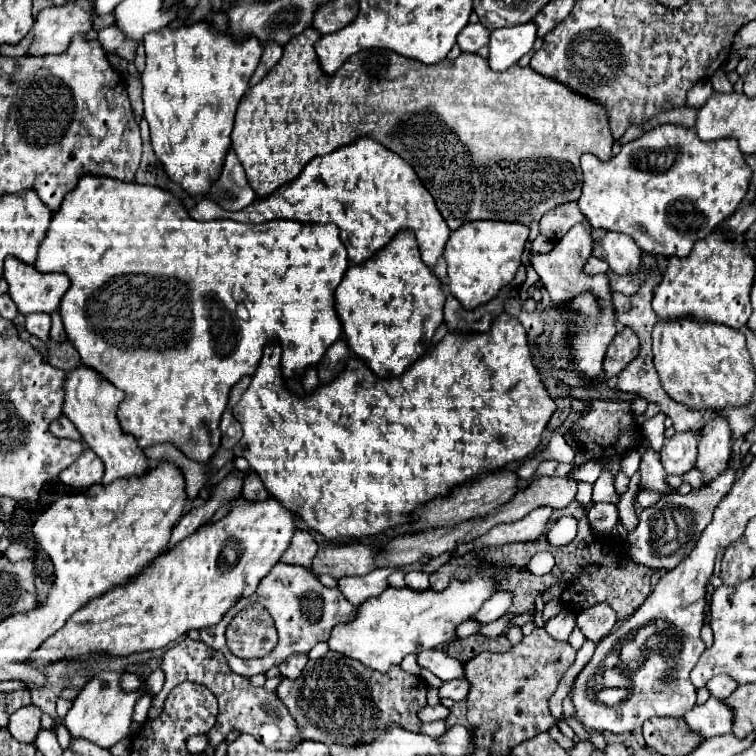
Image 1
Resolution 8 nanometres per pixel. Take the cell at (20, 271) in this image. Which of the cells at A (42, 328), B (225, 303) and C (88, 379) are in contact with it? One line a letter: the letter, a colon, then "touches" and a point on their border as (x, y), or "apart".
A: touches (37, 312)
B: touches (56, 272)
C: apart

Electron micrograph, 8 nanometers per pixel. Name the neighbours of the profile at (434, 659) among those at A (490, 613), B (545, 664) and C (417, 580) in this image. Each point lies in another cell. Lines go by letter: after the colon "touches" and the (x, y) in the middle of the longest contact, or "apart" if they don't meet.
A: apart
B: touches (464, 670)
C: apart

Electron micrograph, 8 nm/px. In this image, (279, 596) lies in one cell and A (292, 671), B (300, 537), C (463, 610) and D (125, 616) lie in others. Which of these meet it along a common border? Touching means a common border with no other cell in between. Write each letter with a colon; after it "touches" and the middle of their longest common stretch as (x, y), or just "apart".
A: touches (293, 654)
B: touches (296, 564)
C: touches (343, 622)
D: touches (241, 598)

